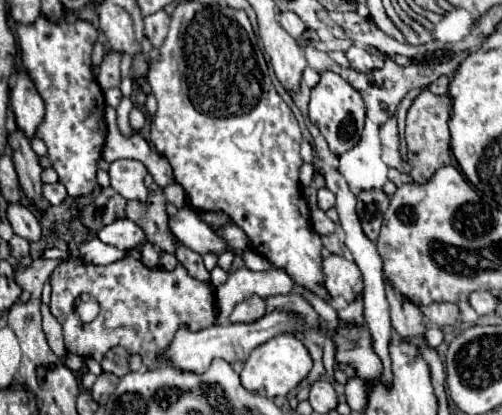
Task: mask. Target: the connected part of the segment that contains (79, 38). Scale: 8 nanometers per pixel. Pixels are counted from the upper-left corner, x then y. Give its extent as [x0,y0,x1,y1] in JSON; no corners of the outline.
[16,16,106,196]

